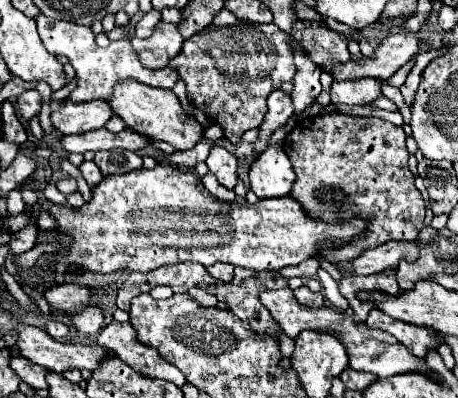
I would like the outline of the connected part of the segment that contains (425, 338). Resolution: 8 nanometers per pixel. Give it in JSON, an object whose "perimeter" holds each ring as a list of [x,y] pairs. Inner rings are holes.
{"perimeter":[[[372,311],[368,315],[366,321],[368,327],[374,329],[382,329],[390,335],[394,335],[400,343],[404,343],[418,359],[424,359],[428,355],[428,351],[438,349],[438,341],[436,341],[436,333],[432,329],[426,327],[416,327],[416,325],[408,325],[408,323],[400,323],[398,319],[392,319],[388,315],[384,315],[382,311]]]}

